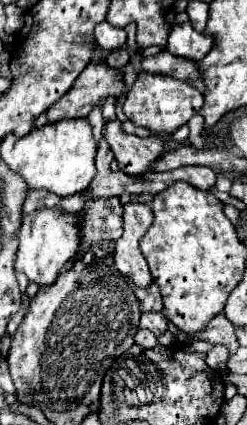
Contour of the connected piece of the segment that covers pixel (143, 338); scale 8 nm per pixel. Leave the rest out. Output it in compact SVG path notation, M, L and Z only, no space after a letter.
M139 330L135 334L135 344L141 346L141 348L155 348L157 346L157 338L151 336L151 332L147 332L147 330Z

